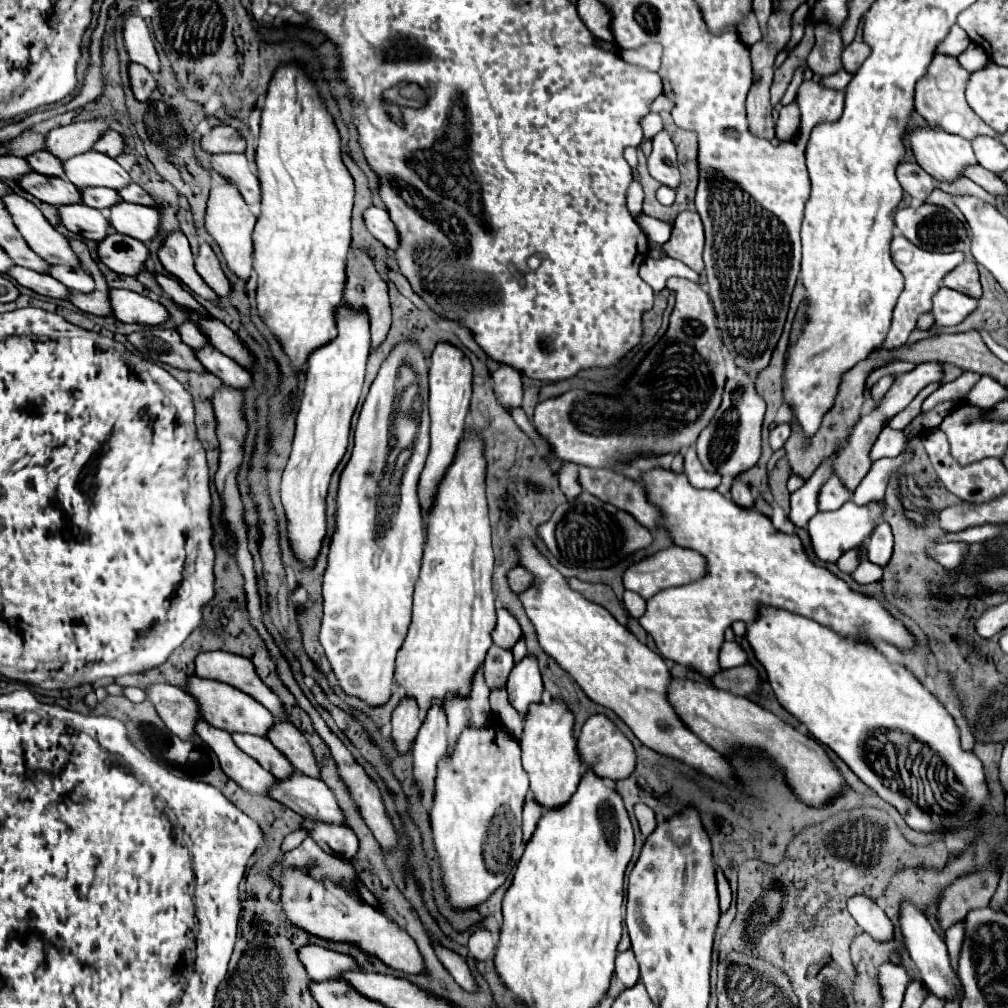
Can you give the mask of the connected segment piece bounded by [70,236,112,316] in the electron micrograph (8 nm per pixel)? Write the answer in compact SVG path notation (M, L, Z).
M72 238L72 248L76 248L76 254L80 260L84 260L84 268L92 274L96 280L96 292L92 294L74 294L72 292L72 304L78 306L82 312L94 314L94 316L112 316L112 304L110 304L110 286L106 282L106 276L98 268L98 260L92 258L88 244L80 238Z

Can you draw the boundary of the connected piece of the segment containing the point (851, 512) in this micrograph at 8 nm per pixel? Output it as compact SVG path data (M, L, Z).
M848 500L838 510L818 512L816 516L812 516L812 520L808 522L808 534L810 534L812 548L818 554L818 558L824 562L836 562L846 550L856 548L862 540L872 536L872 532L876 530L876 526L880 524L884 516L884 508L886 508L884 500L874 500L864 506L852 504L852 500Z

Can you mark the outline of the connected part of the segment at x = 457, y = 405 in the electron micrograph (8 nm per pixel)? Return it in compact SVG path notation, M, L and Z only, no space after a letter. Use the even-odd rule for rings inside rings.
M442 340L436 344L432 356L430 356L430 454L426 460L424 474L420 476L420 502L424 508L424 516L432 504L432 498L436 494L436 486L442 480L448 464L452 464L456 446L462 438L462 430L466 426L466 414L470 408L470 396L472 396L472 364L464 356L460 348L450 344L448 340Z

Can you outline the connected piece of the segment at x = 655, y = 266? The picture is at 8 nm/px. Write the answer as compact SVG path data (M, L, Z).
M664 256L664 258L646 258L640 266L640 276L646 284L654 288L654 292L660 292L666 286L666 280L670 276L682 276L692 282L700 282L700 274L688 268L684 262Z

